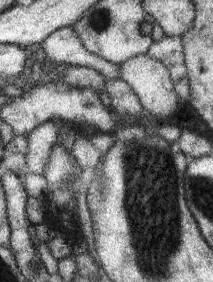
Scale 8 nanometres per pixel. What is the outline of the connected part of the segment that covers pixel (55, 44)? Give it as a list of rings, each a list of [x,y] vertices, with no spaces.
[[[61,27],[41,41],[41,57],[54,65],[78,65],[98,72],[105,79],[119,77],[119,67],[90,53],[70,27]]]

